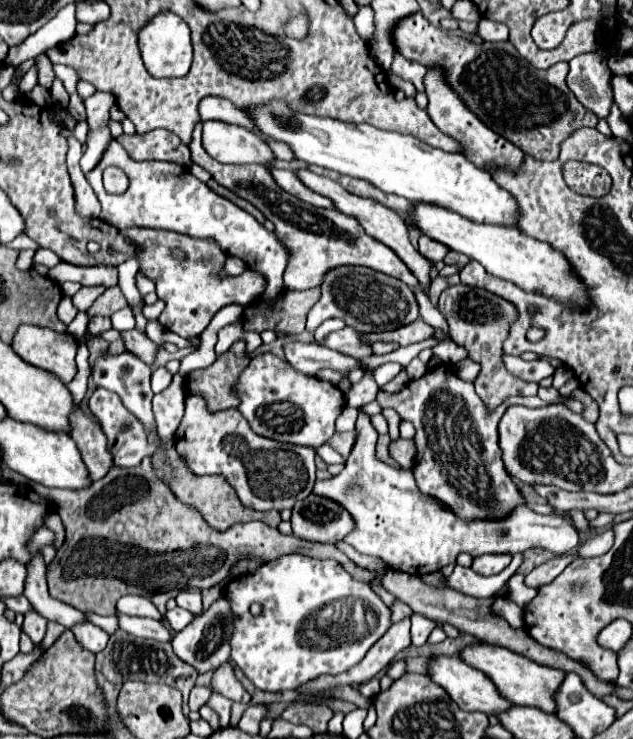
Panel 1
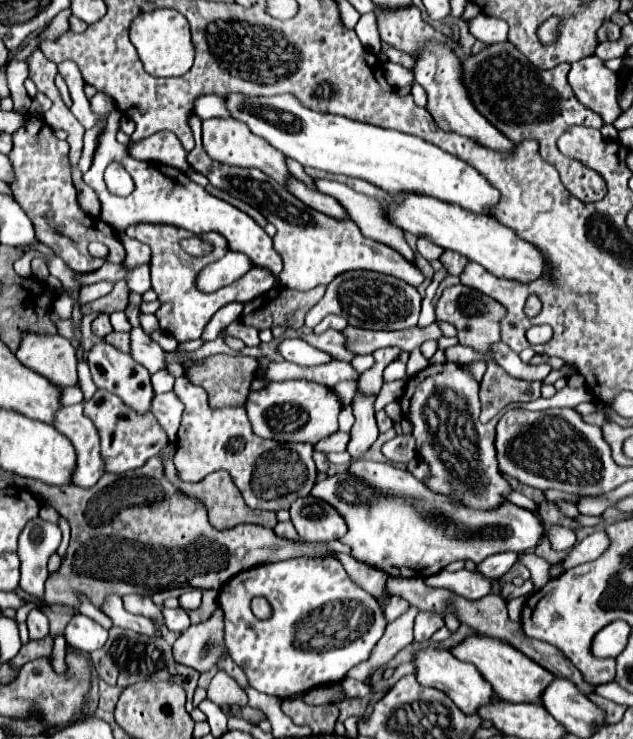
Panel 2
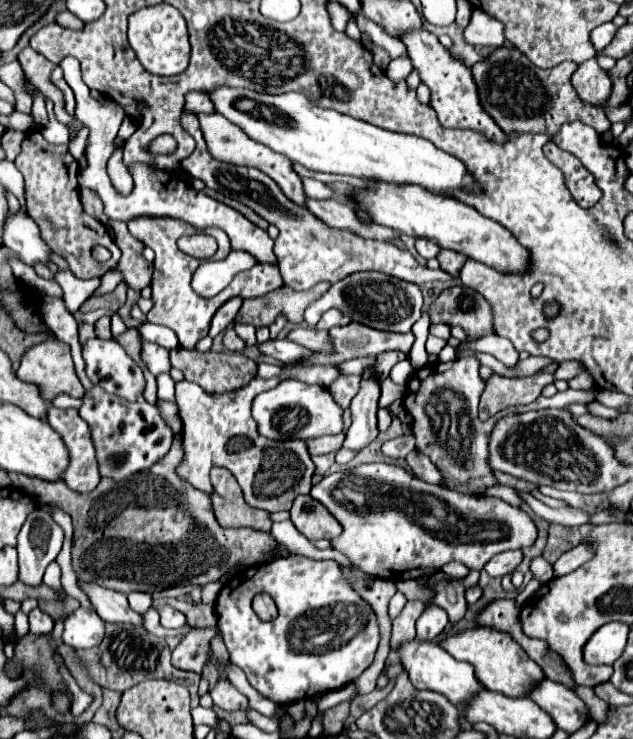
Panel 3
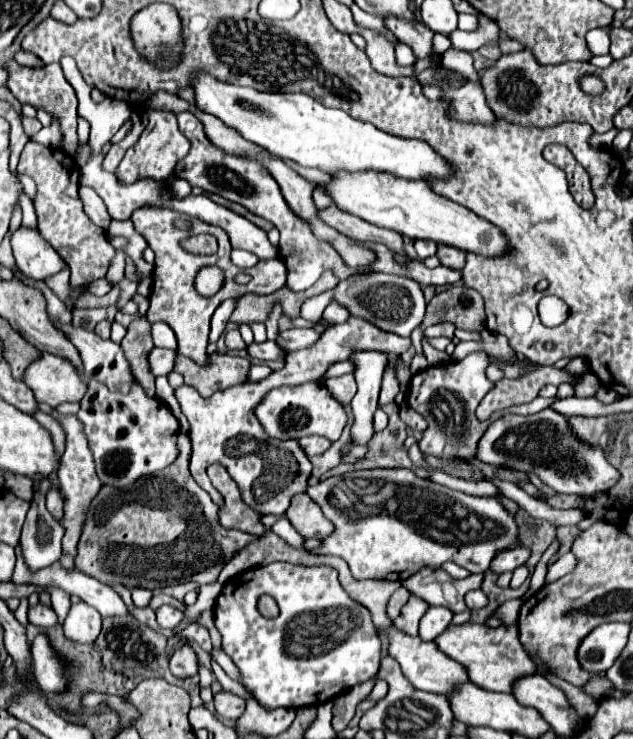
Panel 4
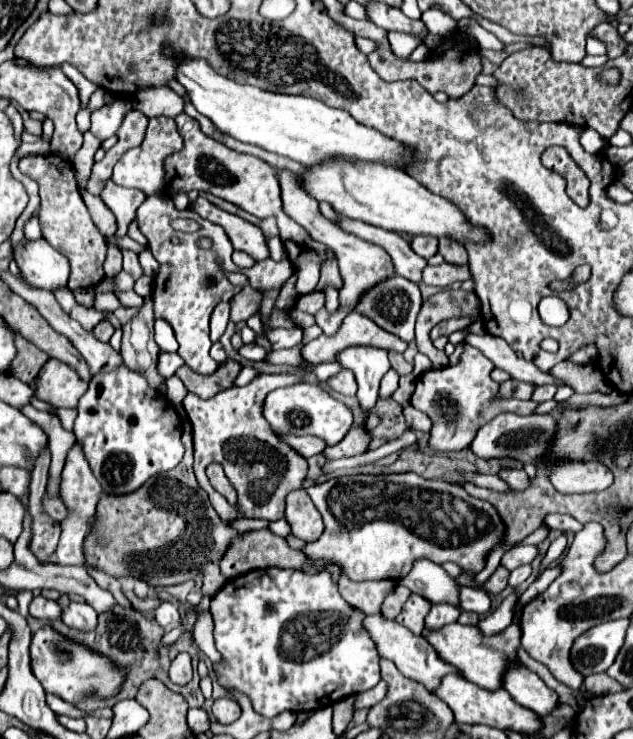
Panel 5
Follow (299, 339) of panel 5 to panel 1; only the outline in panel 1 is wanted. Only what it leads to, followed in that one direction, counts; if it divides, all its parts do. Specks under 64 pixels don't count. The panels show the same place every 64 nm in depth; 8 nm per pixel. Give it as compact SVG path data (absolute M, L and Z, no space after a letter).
M348 326L344 330L332 332L322 344L328 346L328 348L332 348L332 350L338 350L338 352L344 352L344 354L350 354L350 356L356 356L356 358L372 356L372 346L364 344L360 332L356 332L354 328L348 328Z

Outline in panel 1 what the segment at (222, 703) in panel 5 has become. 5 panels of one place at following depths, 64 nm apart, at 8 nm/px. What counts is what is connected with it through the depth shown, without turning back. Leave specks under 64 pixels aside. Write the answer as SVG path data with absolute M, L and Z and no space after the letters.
M224 662L212 676L212 686L216 692L220 692L222 696L234 700L234 702L250 702L250 694L244 690L244 686L240 684L240 680L236 678L236 670L234 666L228 662Z

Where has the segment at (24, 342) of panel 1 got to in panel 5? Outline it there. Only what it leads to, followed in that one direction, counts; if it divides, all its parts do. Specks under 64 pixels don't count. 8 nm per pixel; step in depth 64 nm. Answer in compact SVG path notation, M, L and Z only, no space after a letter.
M50 358L34 378L36 396L54 408L74 408L88 384L64 362Z

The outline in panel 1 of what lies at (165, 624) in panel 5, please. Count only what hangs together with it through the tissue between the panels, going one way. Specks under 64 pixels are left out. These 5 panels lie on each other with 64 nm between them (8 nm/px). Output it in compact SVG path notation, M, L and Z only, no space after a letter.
M174 608L174 610L168 610L166 612L166 622L170 624L170 628L172 630L182 630L184 626L188 626L190 624L190 620L194 618L194 614L192 612L188 612L188 610L184 610L184 608Z

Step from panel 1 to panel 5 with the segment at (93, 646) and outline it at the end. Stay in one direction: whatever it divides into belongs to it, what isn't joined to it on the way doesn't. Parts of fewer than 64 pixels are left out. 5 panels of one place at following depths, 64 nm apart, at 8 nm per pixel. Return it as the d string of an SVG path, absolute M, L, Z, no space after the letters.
M70 602L62 612L62 622L80 632L92 632L98 626L98 614L84 602Z

